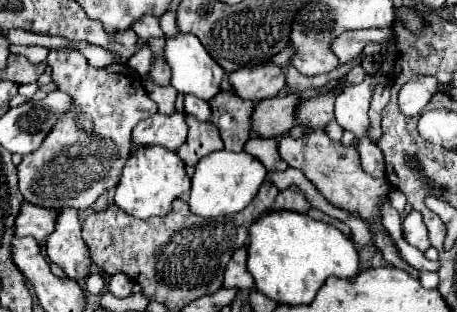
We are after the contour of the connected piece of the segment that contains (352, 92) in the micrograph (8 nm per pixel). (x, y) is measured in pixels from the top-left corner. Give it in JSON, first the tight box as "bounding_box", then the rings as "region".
{"bounding_box":[335,76,373,138],"region":[[[367,76],[363,82],[347,86],[335,100],[335,120],[359,138],[365,138],[367,110],[373,94],[373,78]]]}

